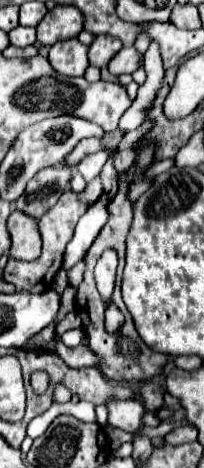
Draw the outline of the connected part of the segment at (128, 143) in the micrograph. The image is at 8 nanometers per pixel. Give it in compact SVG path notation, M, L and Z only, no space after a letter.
M143 123L143 125L139 125L135 131L127 131L125 135L123 135L123 139L121 139L121 143L119 143L119 147L117 147L117 151L121 151L121 149L131 149L149 129L153 127L153 123Z

